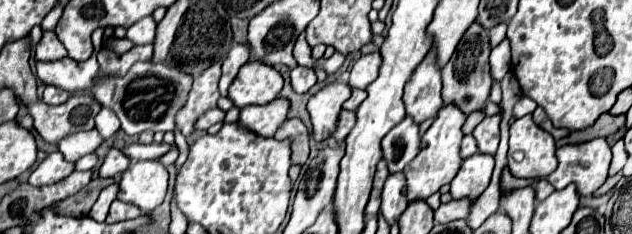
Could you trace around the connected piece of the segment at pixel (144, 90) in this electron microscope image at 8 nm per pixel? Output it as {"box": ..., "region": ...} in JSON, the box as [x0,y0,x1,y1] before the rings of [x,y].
{"box":[37,28,193,174],"region":[[[98,28],[93,32],[91,39],[94,52],[87,62],[71,62],[71,58],[63,58],[57,62],[37,62],[37,76],[45,84],[59,86],[61,90],[67,90],[67,92],[77,92],[77,90],[91,92],[101,106],[115,112],[115,116],[121,122],[121,130],[129,136],[141,134],[145,130],[173,132],[175,144],[179,150],[179,156],[175,162],[176,174],[178,174],[187,159],[189,145],[185,136],[177,130],[175,116],[177,116],[177,110],[181,110],[181,106],[185,106],[185,98],[191,90],[193,76],[181,74],[181,70],[173,70],[173,66],[165,66],[161,62],[151,62],[151,60],[149,62],[135,62],[135,66],[131,66],[129,72],[121,78],[103,76],[99,72],[96,55],[101,47],[104,30],[104,28]]]}

